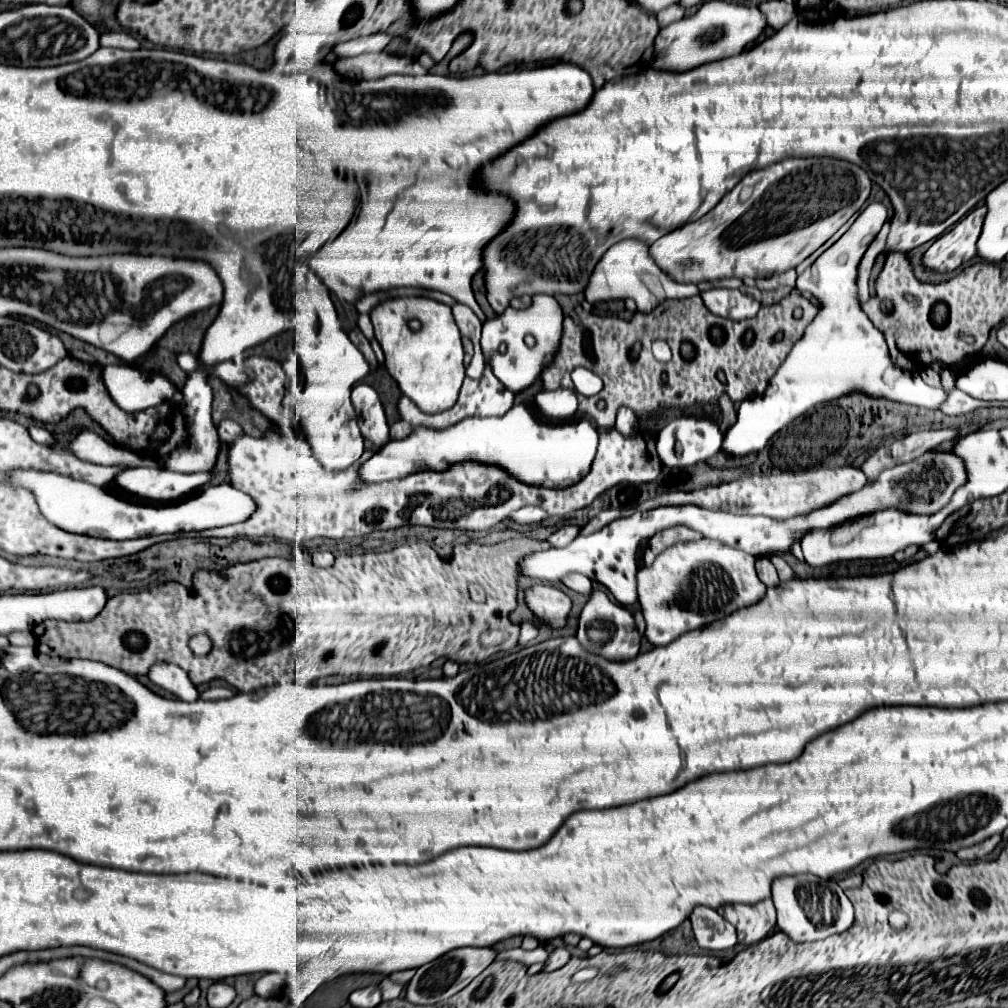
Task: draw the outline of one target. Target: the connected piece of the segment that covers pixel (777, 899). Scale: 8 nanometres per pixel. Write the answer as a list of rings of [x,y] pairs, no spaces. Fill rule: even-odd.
[[[812,874],[780,876],[772,882],[772,900],[778,912],[778,928],[794,942],[816,942],[848,930],[854,922],[854,908],[844,890],[834,880]]]

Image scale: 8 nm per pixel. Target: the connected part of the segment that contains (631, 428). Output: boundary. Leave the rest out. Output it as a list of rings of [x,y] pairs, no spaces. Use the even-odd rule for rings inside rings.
[[[620,408],[618,412],[618,418],[616,418],[616,426],[614,426],[618,432],[630,436],[634,432],[638,432],[638,420],[634,416],[634,412],[630,408]]]

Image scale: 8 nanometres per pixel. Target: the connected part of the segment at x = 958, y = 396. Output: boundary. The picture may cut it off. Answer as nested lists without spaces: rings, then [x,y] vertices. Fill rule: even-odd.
[[[960,390],[952,392],[952,396],[948,396],[948,400],[944,402],[944,408],[940,408],[944,414],[948,416],[964,416],[968,412],[974,412],[976,408],[982,408],[984,402],[982,400],[976,400]]]

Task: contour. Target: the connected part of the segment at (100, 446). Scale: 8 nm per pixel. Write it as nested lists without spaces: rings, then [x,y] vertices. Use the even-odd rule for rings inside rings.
[[[92,430],[80,432],[70,442],[70,450],[78,458],[82,458],[86,462],[92,462],[92,464],[104,464],[104,466],[156,466],[156,460],[152,460],[152,458],[144,460],[136,452],[116,448]]]

